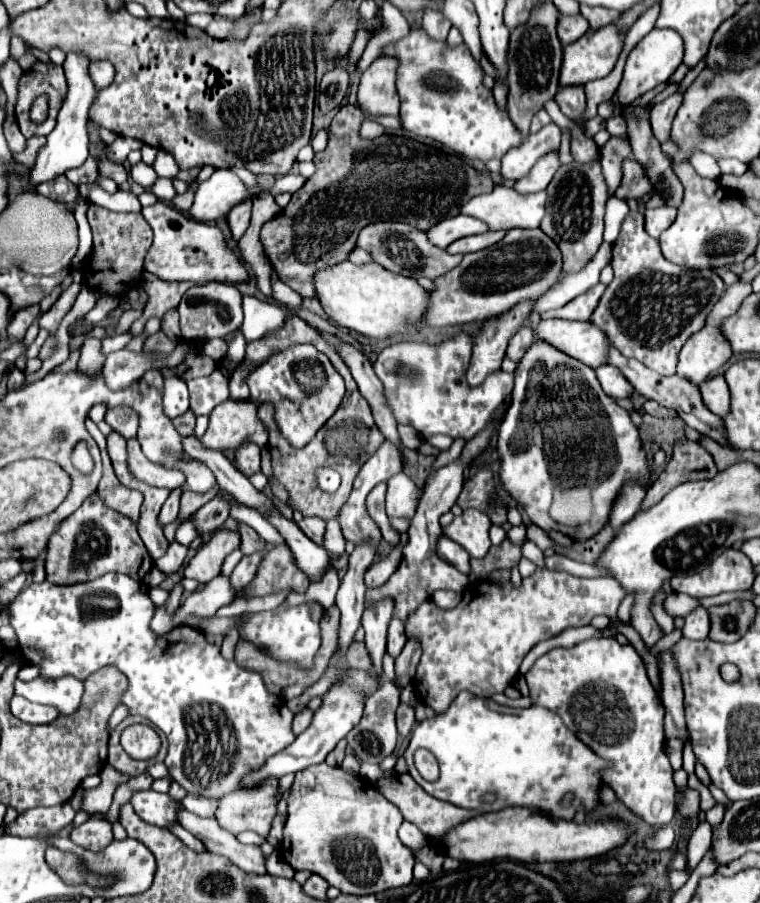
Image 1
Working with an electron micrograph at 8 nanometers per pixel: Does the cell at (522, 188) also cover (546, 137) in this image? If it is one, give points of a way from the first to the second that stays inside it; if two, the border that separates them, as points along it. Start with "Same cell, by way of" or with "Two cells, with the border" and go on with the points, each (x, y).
Two cells, with the border (511, 183), (530, 174), (533, 166), (541, 158), (546, 157), (547, 154), (558, 153)

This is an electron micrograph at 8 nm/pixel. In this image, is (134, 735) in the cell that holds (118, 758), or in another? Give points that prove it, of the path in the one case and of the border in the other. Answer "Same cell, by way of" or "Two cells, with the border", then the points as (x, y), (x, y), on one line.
Two cells, with the border (123, 730), (120, 737), (123, 750), (135, 760), (149, 761)

